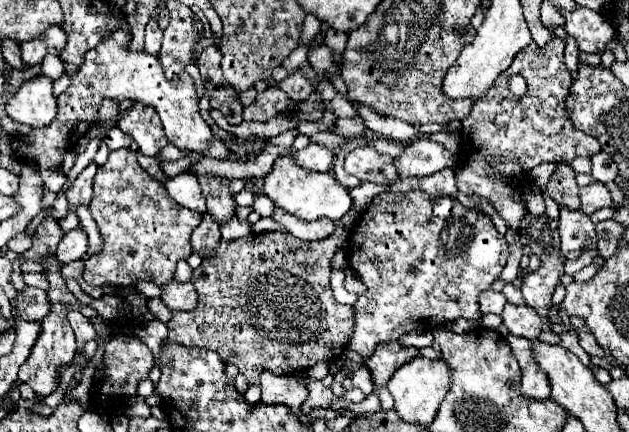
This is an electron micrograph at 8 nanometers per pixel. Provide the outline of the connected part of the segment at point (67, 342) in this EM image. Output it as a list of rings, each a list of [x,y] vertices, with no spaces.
[[[46,256],[46,260],[40,260],[40,264],[42,264],[44,276],[46,276],[46,280],[48,280],[48,284],[50,284],[50,288],[46,290],[48,302],[50,302],[50,312],[48,312],[48,316],[44,316],[42,322],[40,322],[42,332],[38,334],[38,340],[36,340],[36,344],[34,344],[34,348],[32,348],[32,354],[28,356],[26,364],[22,364],[22,368],[20,368],[20,372],[18,372],[18,380],[20,380],[20,382],[26,382],[40,398],[44,398],[44,396],[52,394],[52,392],[56,390],[56,386],[58,386],[56,368],[58,368],[60,364],[70,364],[72,358],[74,358],[74,354],[76,354],[76,340],[74,340],[74,332],[72,332],[72,328],[70,328],[70,324],[68,324],[68,320],[66,320],[66,312],[68,312],[68,310],[78,310],[78,312],[82,312],[86,318],[96,316],[96,312],[94,312],[92,308],[80,304],[80,302],[76,300],[76,296],[66,288],[66,282],[64,282],[64,278],[62,278],[62,274],[60,274],[62,264],[58,264],[58,258],[56,258],[56,256]]]

